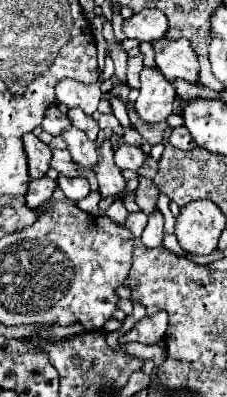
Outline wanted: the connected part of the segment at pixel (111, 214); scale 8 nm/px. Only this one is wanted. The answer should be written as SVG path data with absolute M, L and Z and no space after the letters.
M115 199L115 203L105 211L105 215L109 217L109 219L113 219L115 223L125 223L125 219L127 219L127 209L123 207L123 201L121 199Z

